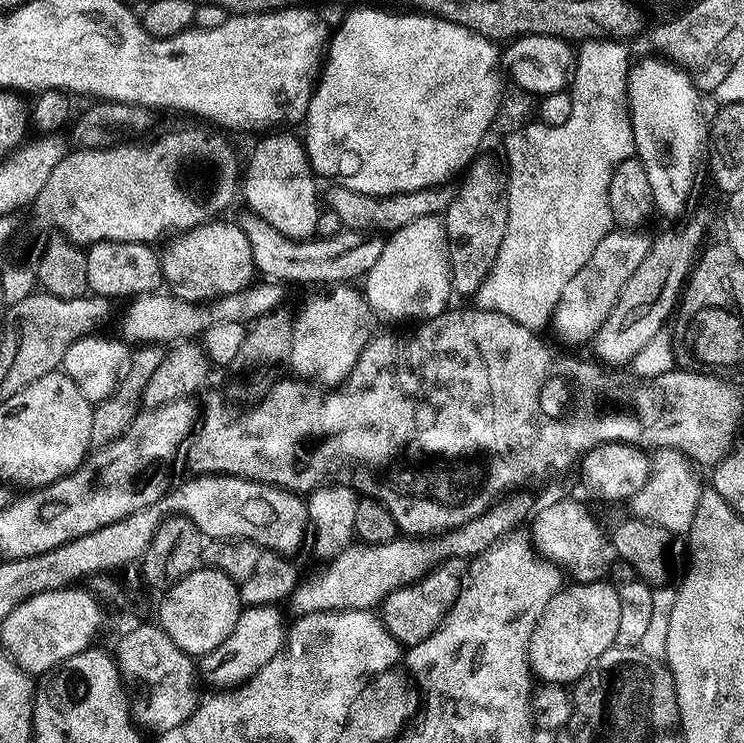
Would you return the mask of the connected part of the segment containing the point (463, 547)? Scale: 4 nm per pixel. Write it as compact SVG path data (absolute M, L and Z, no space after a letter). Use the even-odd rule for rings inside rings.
M497 503L487 512L466 521L459 530L449 531L439 538L397 538L381 544L352 542L329 559L321 572L312 572L301 579L292 592L290 605L292 604L296 614L375 609L384 603L391 592L413 584L415 580L431 572L441 560L456 558L461 554L475 558L492 547L497 540L509 535L515 529L512 527L520 520L520 508L516 504L503 503Z

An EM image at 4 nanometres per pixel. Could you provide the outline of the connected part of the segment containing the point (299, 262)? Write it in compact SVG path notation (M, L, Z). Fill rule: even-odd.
M244 210L238 217L238 223L242 234L246 234L246 242L250 242L255 271L259 275L261 272L264 275L261 277L272 282L298 280L304 284L328 284L324 286L356 282L368 275L374 262L378 262L378 254L382 254L384 249L384 240L379 235L351 230L303 242L291 240L286 238L286 234L278 234L278 230L270 226L270 222L258 218L258 214L251 210Z

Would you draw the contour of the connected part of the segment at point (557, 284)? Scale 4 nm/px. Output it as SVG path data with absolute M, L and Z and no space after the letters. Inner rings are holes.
M607 38L583 41L579 45L580 52L578 48L575 53L574 67L570 73L570 91L572 93L570 118L566 118L566 122L562 122L562 126L554 126L553 128L548 127L547 124L530 122L525 128L514 130L503 137L505 156L503 159L506 161L506 183L508 186L506 238L502 238L502 246L494 258L492 269L488 271L488 276L480 283L480 288L474 295L475 307L485 308L498 314L506 314L506 318L514 318L514 322L533 330L547 329L552 318L552 312L556 308L556 303L566 286L566 282L570 282L570 278L574 278L574 274L578 274L578 270L582 270L582 266L586 266L590 254L594 254L594 246L598 246L598 242L602 242L602 238L606 238L606 234L613 231L614 221L610 210L610 198L608 197L610 178L619 164L633 159L636 150L632 119L628 113L628 69L630 67L628 47L627 43Z

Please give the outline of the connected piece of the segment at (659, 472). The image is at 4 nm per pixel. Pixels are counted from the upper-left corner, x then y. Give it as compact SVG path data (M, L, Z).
M661 448L651 457L651 472L648 481L642 490L638 490L630 499L632 506L631 515L642 520L651 520L653 524L662 526L666 531L673 534L687 534L690 526L694 522L694 510L698 506L700 497L701 481L696 481L696 476L692 473L693 465L683 452L677 452L674 448Z

